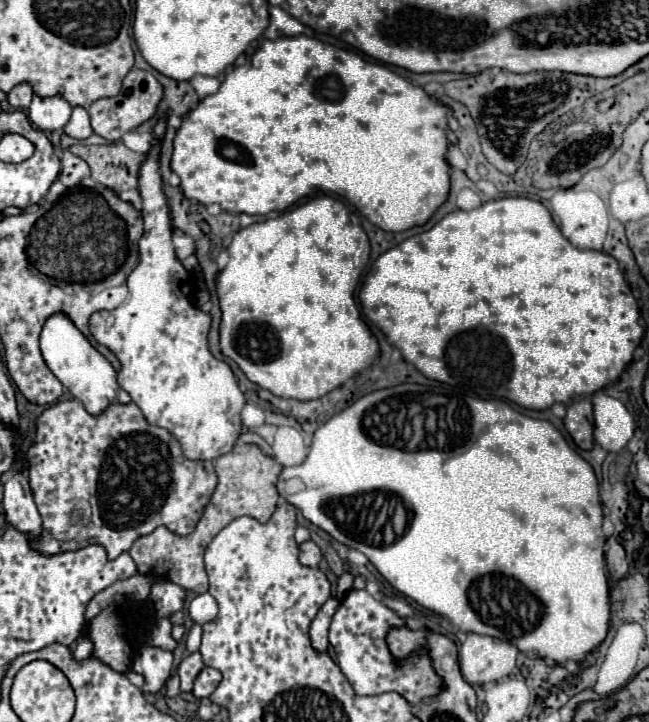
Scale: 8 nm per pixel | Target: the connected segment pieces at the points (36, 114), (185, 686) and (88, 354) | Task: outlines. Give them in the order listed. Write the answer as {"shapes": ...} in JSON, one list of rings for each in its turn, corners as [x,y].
{"shapes":[[[[33,97],[29,105],[29,121],[41,131],[59,131],[71,117],[71,105],[61,97]]],[[[199,653],[187,655],[181,663],[179,663],[179,677],[181,677],[181,691],[191,691],[193,689],[193,681],[195,677],[201,673],[203,669],[203,659]]],[[[57,313],[47,319],[41,331],[41,353],[53,375],[71,391],[75,399],[83,403],[89,415],[97,417],[111,403],[117,401],[117,371],[95,347],[91,347],[83,333],[63,313]]]]}

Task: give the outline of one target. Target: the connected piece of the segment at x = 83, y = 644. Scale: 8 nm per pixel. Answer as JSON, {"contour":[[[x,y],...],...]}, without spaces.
{"contour":[[[83,635],[83,637],[77,641],[77,647],[75,647],[73,655],[75,655],[75,659],[83,661],[83,659],[87,659],[87,657],[91,655],[91,651],[93,651],[93,643],[91,643],[91,639],[89,639],[87,635]]]}

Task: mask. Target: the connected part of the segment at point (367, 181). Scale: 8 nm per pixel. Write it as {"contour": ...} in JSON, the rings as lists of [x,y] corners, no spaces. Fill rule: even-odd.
{"contour":[[[297,35],[297,37],[277,37],[275,41],[271,41],[271,39],[261,39],[259,45],[257,45],[257,49],[247,57],[247,61],[245,61],[243,65],[237,65],[231,73],[225,75],[225,79],[223,79],[219,91],[213,93],[213,95],[207,95],[205,99],[201,99],[201,101],[197,103],[197,107],[191,109],[191,111],[183,117],[181,127],[177,129],[177,135],[175,135],[175,141],[173,141],[173,147],[175,147],[175,149],[173,149],[173,157],[171,157],[171,171],[175,171],[175,173],[179,175],[179,179],[181,179],[181,189],[183,189],[183,195],[185,195],[187,199],[195,199],[195,201],[199,201],[199,203],[203,203],[203,205],[217,203],[223,211],[229,211],[229,213],[267,215],[267,213],[271,213],[271,211],[285,211],[287,207],[291,207],[293,203],[297,203],[301,197],[313,195],[315,191],[323,191],[323,193],[337,193],[339,197],[345,197],[345,199],[347,199],[351,205],[355,205],[373,225],[377,225],[377,227],[381,227],[381,229],[385,229],[385,231],[405,231],[405,229],[411,229],[411,227],[415,227],[415,225],[423,225],[423,223],[435,213],[435,209],[445,203],[445,199],[447,199],[447,195],[449,195],[449,165],[447,165],[447,159],[445,159],[447,143],[449,143],[449,141],[447,141],[447,135],[445,135],[445,127],[447,127],[447,107],[437,105],[421,87],[411,85],[411,81],[397,75],[397,73],[393,73],[387,65],[365,61],[363,57],[359,57],[359,55],[355,55],[355,53],[351,53],[351,51],[333,47],[333,45],[329,45],[329,43],[321,43],[321,41],[311,39],[311,37],[305,37],[305,35]],[[255,109],[261,111],[261,117],[259,117],[259,119],[253,119],[253,117],[257,117],[257,115],[253,115]]]}

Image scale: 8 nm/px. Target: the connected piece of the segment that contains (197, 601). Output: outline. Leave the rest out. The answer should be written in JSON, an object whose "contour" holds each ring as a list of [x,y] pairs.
{"contour":[[[201,593],[189,603],[189,617],[199,625],[215,619],[215,615],[217,615],[217,603],[209,593]]]}

